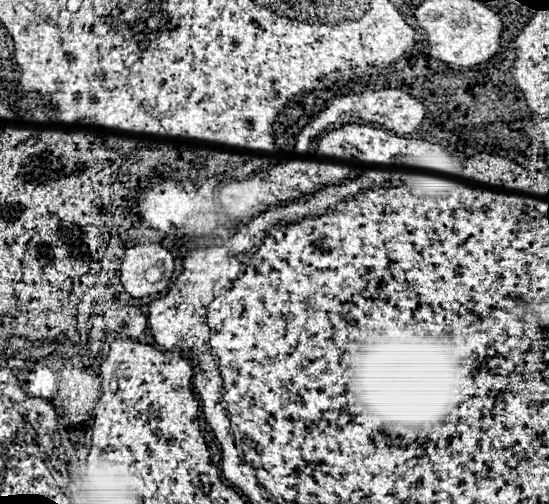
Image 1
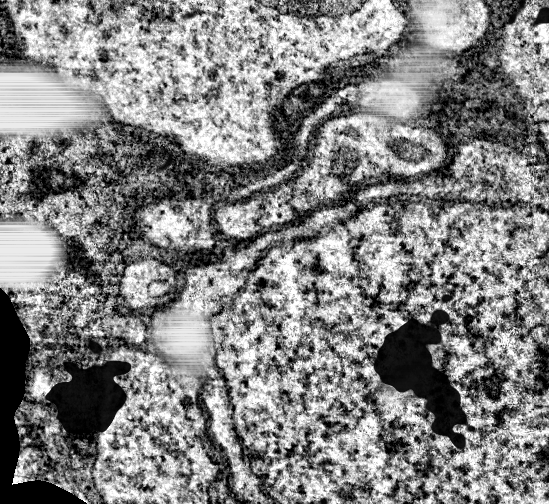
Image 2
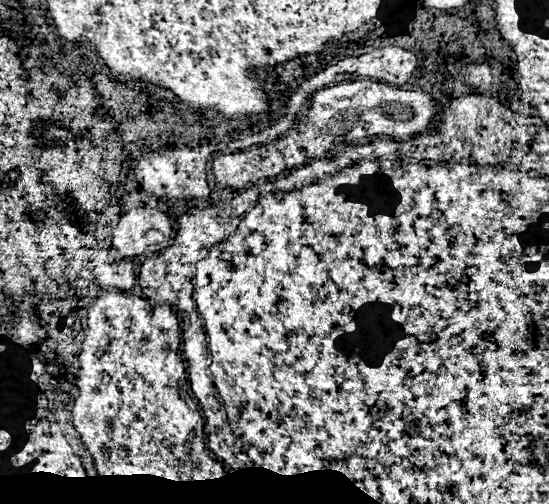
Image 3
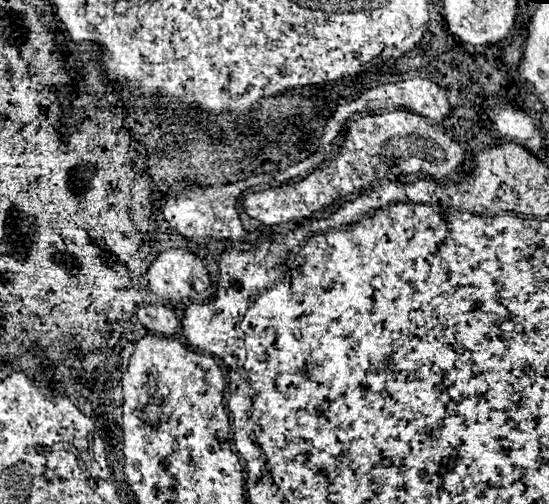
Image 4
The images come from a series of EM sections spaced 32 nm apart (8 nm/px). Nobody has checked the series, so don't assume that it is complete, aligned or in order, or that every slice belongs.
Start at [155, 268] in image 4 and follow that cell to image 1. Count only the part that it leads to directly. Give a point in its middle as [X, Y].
[136, 264]

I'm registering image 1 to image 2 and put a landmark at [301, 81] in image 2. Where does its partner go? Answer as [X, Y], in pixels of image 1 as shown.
[296, 89]

